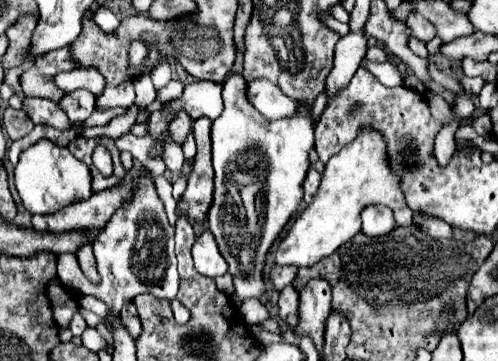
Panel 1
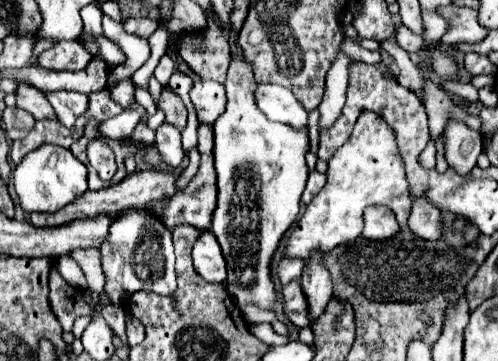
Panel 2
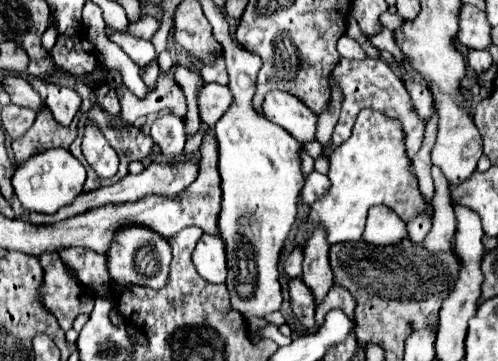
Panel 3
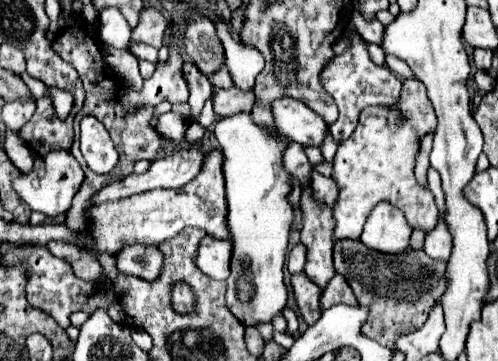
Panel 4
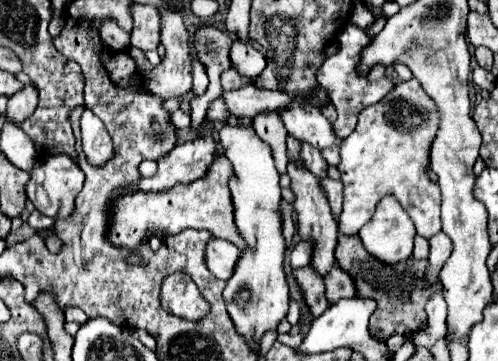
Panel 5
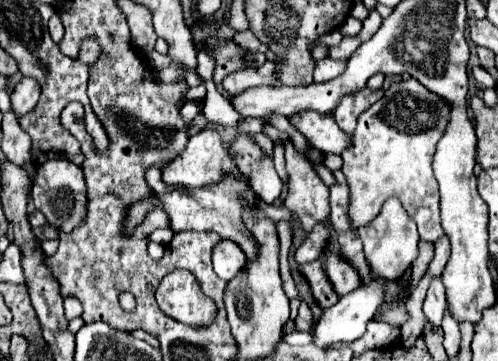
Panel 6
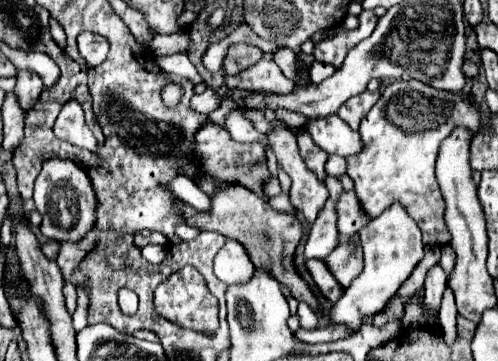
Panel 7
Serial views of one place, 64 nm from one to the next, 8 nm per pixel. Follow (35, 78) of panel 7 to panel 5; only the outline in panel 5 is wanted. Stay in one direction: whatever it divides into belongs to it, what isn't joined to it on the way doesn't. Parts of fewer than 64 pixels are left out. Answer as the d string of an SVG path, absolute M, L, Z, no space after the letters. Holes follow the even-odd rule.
M24 86L24 92L18 92L18 96L12 96L6 106L6 120L12 124L20 124L26 118L30 118L38 104L38 92L32 86Z

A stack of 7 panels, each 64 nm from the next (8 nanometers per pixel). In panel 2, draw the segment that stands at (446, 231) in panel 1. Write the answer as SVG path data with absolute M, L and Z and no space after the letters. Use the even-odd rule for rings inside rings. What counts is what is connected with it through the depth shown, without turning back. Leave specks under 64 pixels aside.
M420 198L414 202L408 228L416 234L422 236L424 240L438 240L442 238L442 216L440 210L436 210L427 198Z

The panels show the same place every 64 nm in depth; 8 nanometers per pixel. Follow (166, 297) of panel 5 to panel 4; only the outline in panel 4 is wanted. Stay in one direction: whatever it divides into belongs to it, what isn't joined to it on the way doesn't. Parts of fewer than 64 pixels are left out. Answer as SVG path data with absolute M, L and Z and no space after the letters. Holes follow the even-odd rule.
M176 284L176 288L172 288L172 306L178 312L192 312L194 296L192 290L188 290L188 284Z

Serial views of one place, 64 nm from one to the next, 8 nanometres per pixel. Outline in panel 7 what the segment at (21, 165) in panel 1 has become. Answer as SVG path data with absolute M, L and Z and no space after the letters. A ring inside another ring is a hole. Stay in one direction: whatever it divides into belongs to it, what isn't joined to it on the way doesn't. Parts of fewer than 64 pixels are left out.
M50 158L44 162L34 184L34 202L36 210L42 214L40 230L50 240L58 242L80 240L84 232L92 230L96 196L92 196L92 184L88 180L88 174L74 160Z

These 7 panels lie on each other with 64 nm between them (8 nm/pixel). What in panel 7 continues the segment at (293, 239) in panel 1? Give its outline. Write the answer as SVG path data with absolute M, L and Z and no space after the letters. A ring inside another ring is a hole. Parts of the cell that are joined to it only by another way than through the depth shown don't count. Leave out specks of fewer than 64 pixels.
M398 80L398 82L392 82L390 86L386 86L378 104L372 106L372 110L360 122L358 132L360 132L364 148L354 156L346 156L346 162L348 162L346 174L354 182L354 192L358 196L362 212L370 218L376 218L384 212L384 208L388 208L388 204L400 202L404 206L404 210L416 220L418 228L422 230L424 244L444 246L446 242L450 242L448 228L444 224L444 202L442 202L442 194L438 190L434 164L436 164L436 156L438 156L438 146L452 132L454 124L456 126L462 124L462 126L470 128L472 134L480 132L480 128L482 128L480 108L468 96L440 92L432 86L426 86L416 80L408 80L408 82Z

